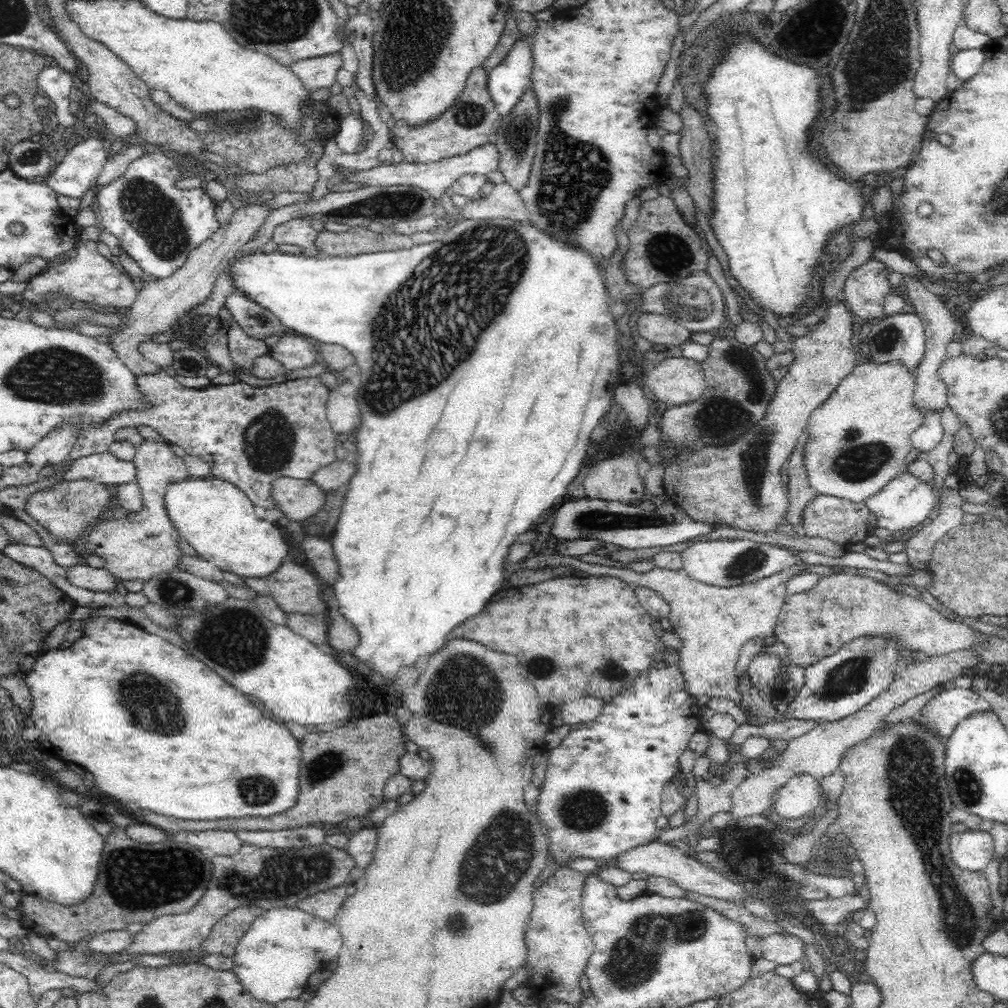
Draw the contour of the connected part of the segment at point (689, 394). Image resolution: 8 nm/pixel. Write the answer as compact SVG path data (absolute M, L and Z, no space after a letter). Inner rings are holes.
M670 357L659 362L645 378L644 386L653 392L653 396L662 402L671 402L675 406L694 402L706 390L703 366L700 362Z

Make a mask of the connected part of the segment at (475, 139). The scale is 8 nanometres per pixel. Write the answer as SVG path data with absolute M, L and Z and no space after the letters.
M477 66L469 72L462 94L445 111L425 123L411 125L402 119L394 120L391 128L393 142L400 147L405 161L438 162L442 158L463 156L488 143L491 134L496 134L499 112L489 92L489 71Z

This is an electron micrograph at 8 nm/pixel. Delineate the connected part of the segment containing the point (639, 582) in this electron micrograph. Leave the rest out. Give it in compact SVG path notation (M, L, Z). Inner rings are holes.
M560 554L533 555L524 562L522 568L536 570L558 564L568 564L576 570L588 573L589 576L617 576L631 585L644 586L660 594L670 605L668 618L672 627L671 632L682 641L677 666L683 676L686 692L694 697L698 694L707 694L710 697L731 700L736 705L739 704L744 712L746 705L740 703L739 692L735 689L737 677L734 670L739 651L750 639L775 636L775 624L787 592L784 585L794 576L806 572L806 564L796 562L794 566L788 566L773 576L748 584L719 587L689 578L683 569L669 570L654 566L650 572L636 573L626 567L589 564L578 560L577 557Z

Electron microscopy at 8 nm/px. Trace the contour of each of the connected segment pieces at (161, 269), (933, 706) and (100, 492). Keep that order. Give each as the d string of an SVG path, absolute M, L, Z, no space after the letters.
M150 148L140 158L130 162L120 178L97 187L93 207L99 217L100 228L113 234L124 252L137 262L146 275L154 276L155 279L169 277L177 271L184 264L188 253L208 240L220 226L217 200L205 192L202 186L190 190L178 188L176 182L184 176L188 176L188 172L180 168L174 158L168 158L161 148Z
M950 688L936 694L920 710L917 717L934 735L946 740L951 732L970 716L990 712L986 697L969 688Z
M61 480L49 489L36 492L29 501L26 513L44 527L57 542L74 542L86 536L89 525L105 515L111 515L110 488L90 480L66 482Z

